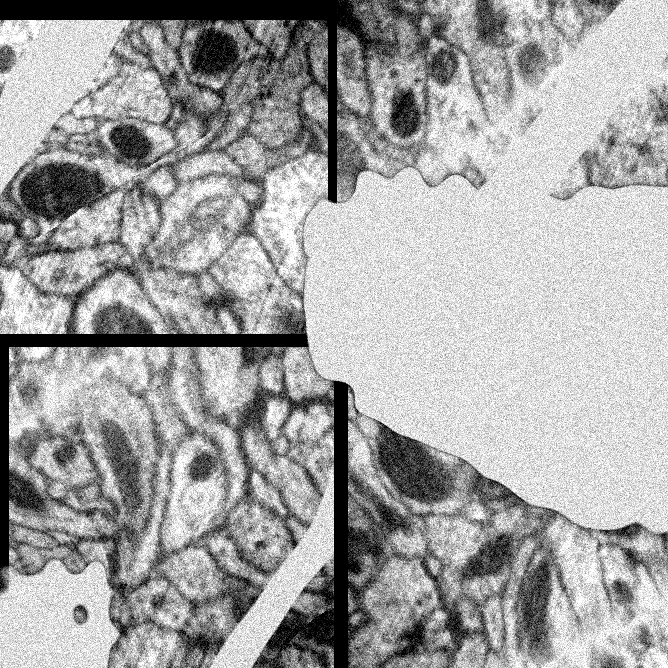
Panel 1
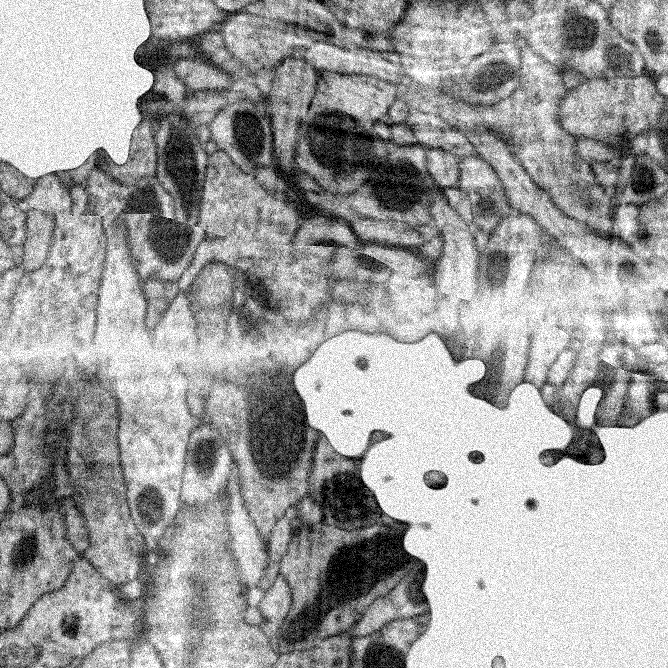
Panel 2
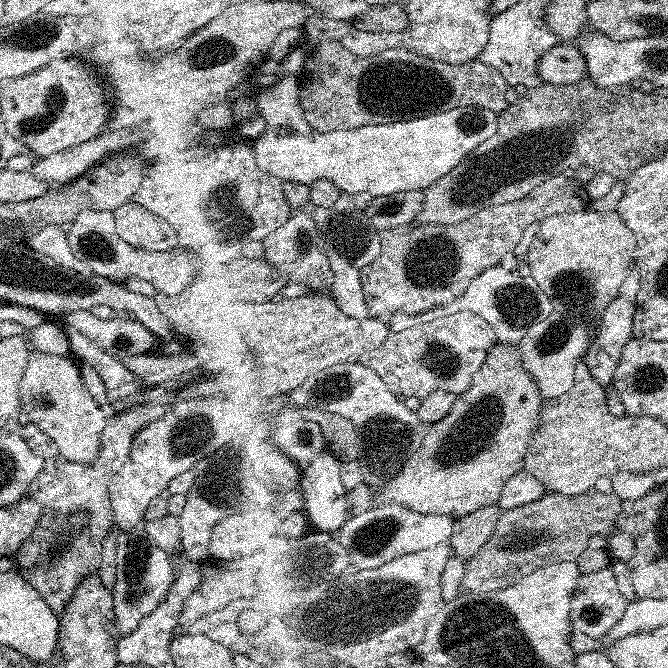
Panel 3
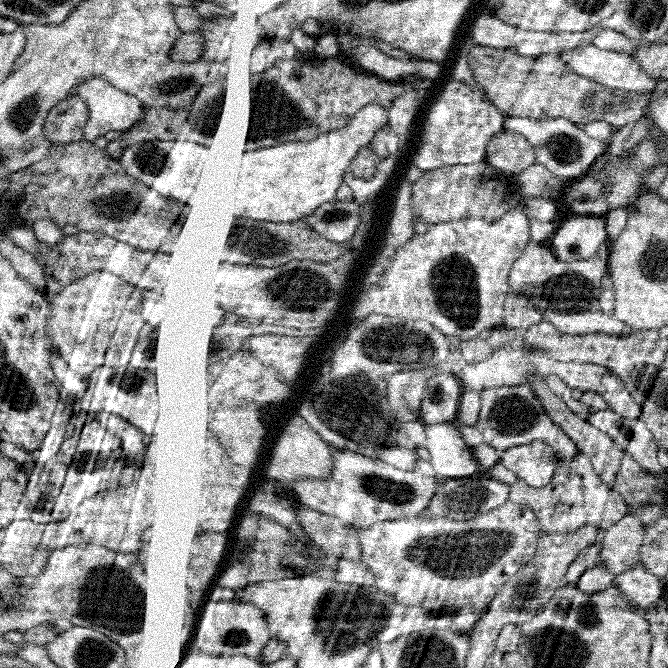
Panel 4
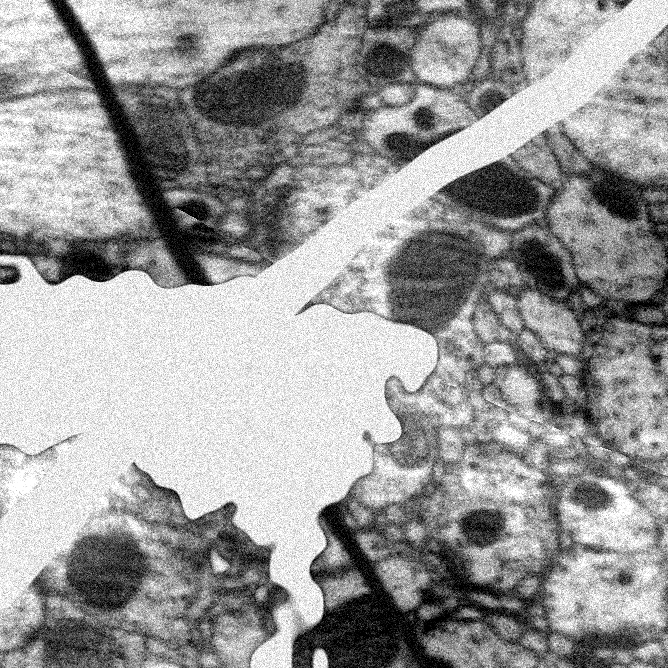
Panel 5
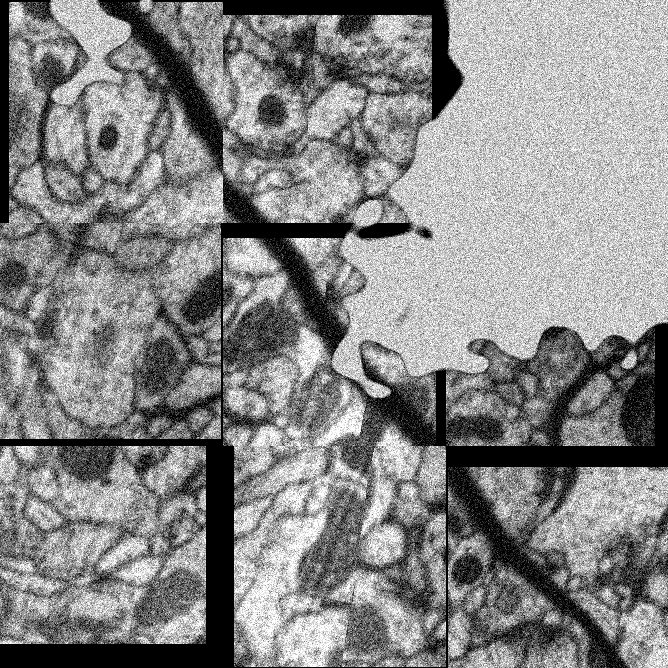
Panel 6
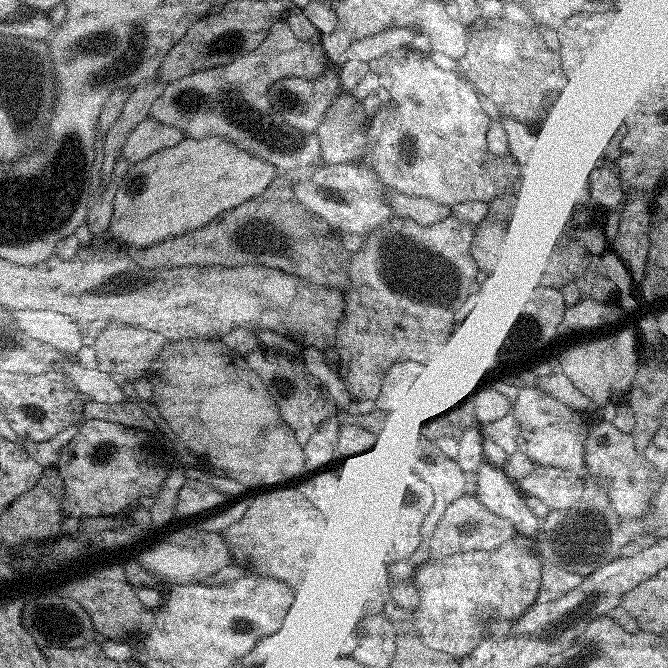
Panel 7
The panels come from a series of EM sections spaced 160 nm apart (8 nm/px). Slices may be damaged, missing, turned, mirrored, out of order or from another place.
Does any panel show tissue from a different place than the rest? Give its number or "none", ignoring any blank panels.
5

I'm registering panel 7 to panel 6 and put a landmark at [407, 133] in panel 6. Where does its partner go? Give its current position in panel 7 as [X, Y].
[127, 335]

